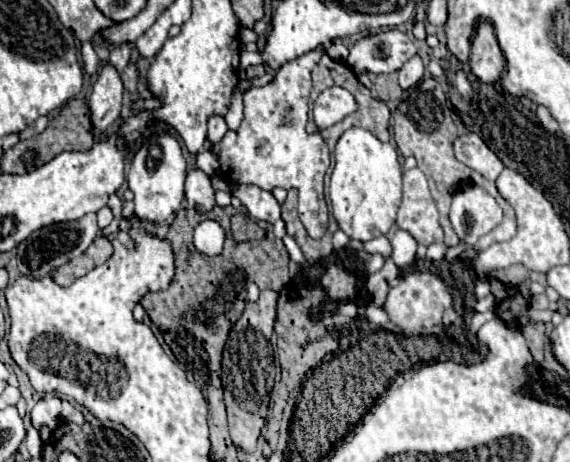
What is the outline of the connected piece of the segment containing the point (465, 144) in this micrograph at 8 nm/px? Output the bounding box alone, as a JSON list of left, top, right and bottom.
[455,133,503,181]

